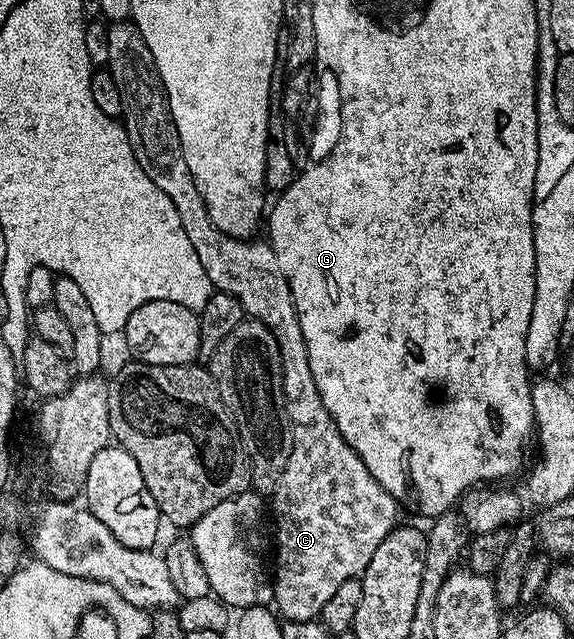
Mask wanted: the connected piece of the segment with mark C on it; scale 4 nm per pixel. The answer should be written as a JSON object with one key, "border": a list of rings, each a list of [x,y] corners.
{"border":[[[115,22],[108,27],[108,40],[109,58],[105,67],[111,73],[113,82],[117,82],[117,90],[121,94],[121,123],[127,131],[129,146],[133,146],[133,158],[141,162],[141,170],[153,178],[157,190],[165,190],[165,194],[169,194],[177,206],[181,226],[185,226],[185,234],[189,242],[193,242],[193,250],[197,250],[197,258],[201,258],[205,274],[209,274],[212,289],[233,294],[233,298],[241,302],[244,313],[250,319],[260,320],[269,326],[273,338],[277,338],[285,410],[291,423],[291,453],[289,466],[285,466],[285,474],[281,474],[281,482],[275,487],[275,495],[269,504],[270,511],[271,508],[275,511],[273,604],[284,621],[315,620],[322,613],[325,602],[337,594],[337,586],[341,586],[341,582],[362,577],[377,546],[381,546],[383,539],[396,527],[395,499],[379,485],[373,474],[369,474],[369,470],[365,470],[365,462],[361,462],[345,438],[341,438],[329,410],[325,410],[325,402],[321,402],[317,382],[313,382],[313,370],[309,370],[309,350],[305,350],[305,334],[301,334],[301,322],[289,290],[284,261],[277,258],[270,243],[258,244],[255,238],[238,240],[236,236],[217,230],[209,218],[207,207],[203,205],[201,194],[193,182],[193,174],[189,174],[189,166],[185,163],[181,138],[167,101],[167,91],[153,62],[153,54],[149,54],[149,46],[145,46],[145,38],[141,38],[134,22]]]}

